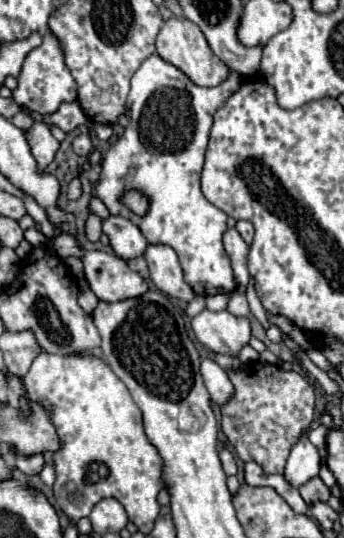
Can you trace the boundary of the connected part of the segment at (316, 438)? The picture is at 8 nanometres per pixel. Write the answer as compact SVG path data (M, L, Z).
M318 426L318 428L316 428L316 430L312 430L312 434L308 436L308 438L310 438L310 442L318 448L322 464L326 462L326 444L324 444L324 436L326 436L326 428L324 428L324 426Z

